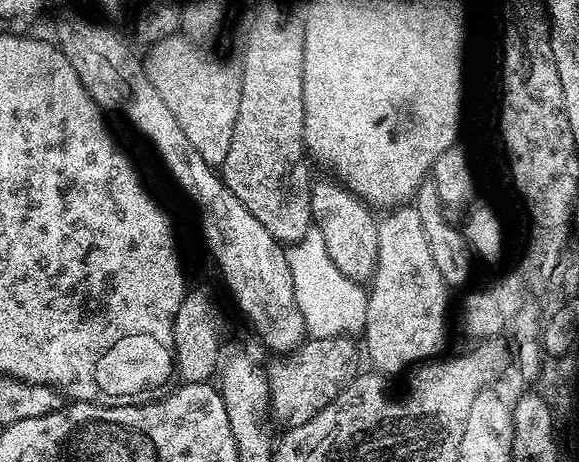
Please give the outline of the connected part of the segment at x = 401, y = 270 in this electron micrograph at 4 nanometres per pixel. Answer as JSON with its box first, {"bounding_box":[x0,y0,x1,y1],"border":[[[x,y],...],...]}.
{"bounding_box":[362,206,450,374],"border":[[[397,206],[381,216],[384,217],[379,217],[376,225],[376,266],[366,288],[368,301],[362,339],[368,347],[368,360],[372,363],[369,365],[381,374],[388,374],[395,364],[416,366],[445,351],[444,319],[448,316],[450,286],[442,274],[438,274],[438,266],[434,266],[434,257],[430,255],[430,246],[426,246],[426,234],[422,234],[415,207]]]}

